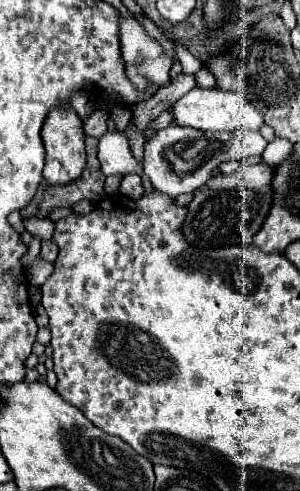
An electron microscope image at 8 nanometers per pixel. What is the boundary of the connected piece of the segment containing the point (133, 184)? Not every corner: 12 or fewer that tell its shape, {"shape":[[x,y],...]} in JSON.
{"shape":[[126,174],[120,192],[128,198],[144,194],[140,176]]}

